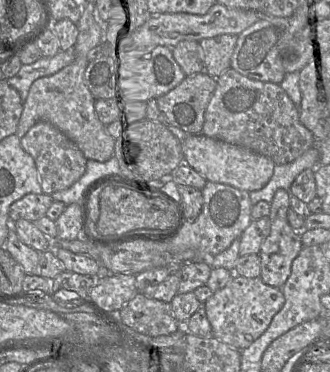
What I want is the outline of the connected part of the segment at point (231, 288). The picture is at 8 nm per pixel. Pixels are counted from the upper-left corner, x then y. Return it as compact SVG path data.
M233 274L231 280L213 292L202 306L211 325L212 336L242 351L266 331L274 315L283 307L284 301L281 288L264 283L260 277L247 278Z

